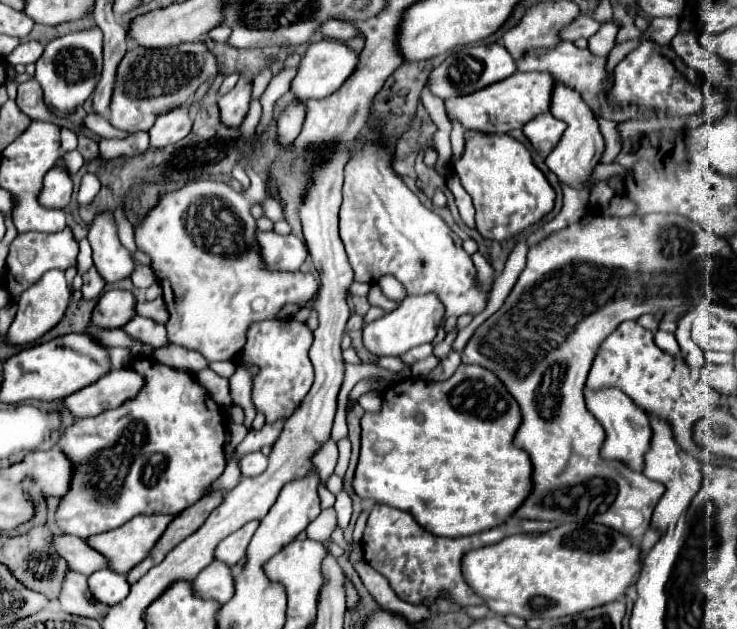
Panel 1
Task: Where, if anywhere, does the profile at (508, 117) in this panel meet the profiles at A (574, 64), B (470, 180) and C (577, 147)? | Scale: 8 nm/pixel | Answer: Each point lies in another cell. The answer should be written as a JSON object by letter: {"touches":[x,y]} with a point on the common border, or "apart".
{"A":{"touches":[537,71]},"B":{"touches":[487,133]},"C":{"touches":[550,94]}}

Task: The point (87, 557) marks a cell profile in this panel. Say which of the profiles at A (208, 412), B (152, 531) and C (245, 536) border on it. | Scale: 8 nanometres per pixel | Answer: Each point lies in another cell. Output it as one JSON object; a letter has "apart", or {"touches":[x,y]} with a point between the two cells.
{"A":{"touches":[75,535]},"B":{"touches":[96,551]},"C":"apart"}

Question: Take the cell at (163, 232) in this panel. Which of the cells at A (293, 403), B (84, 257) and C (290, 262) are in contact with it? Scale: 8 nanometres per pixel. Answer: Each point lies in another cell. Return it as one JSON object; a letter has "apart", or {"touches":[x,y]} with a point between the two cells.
{"A":{"touches":[246,332]},"B":"apart","C":{"touches":[265,259]}}

